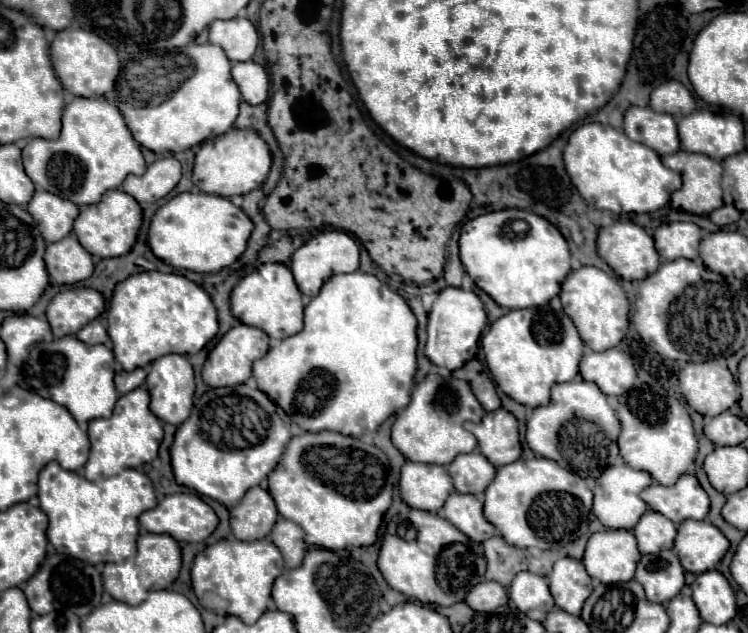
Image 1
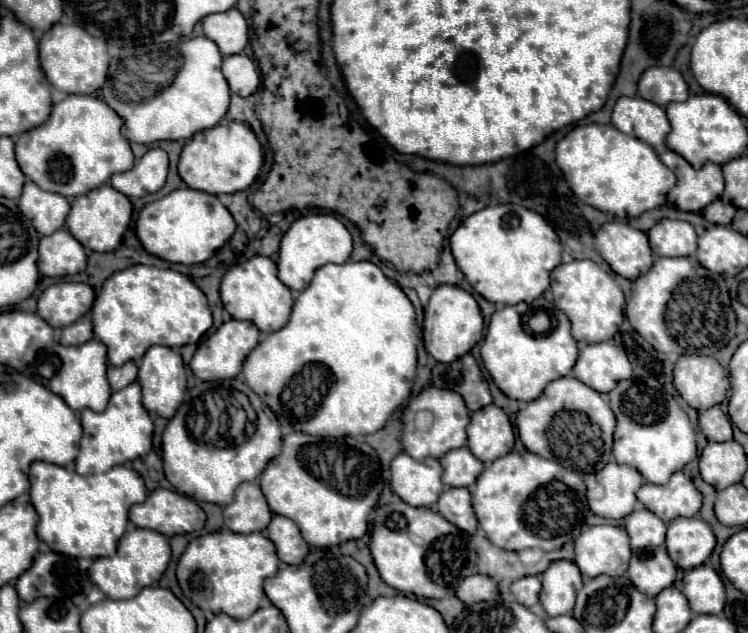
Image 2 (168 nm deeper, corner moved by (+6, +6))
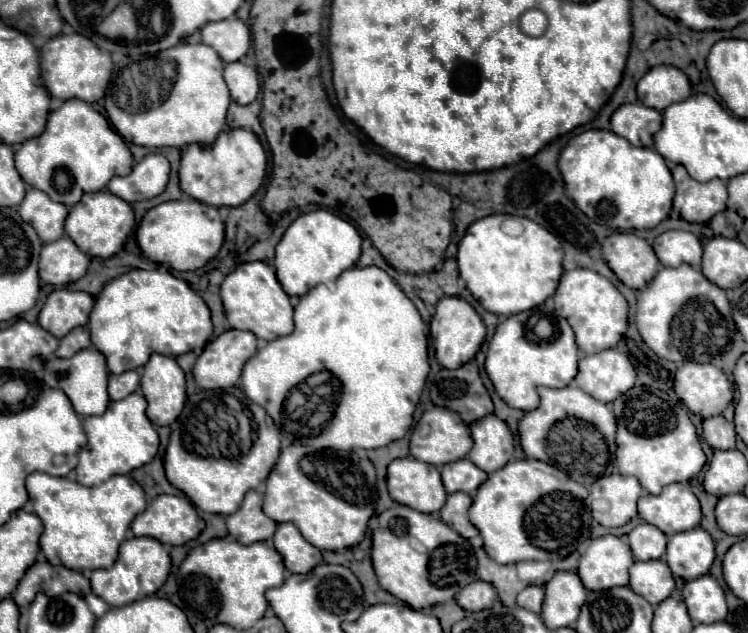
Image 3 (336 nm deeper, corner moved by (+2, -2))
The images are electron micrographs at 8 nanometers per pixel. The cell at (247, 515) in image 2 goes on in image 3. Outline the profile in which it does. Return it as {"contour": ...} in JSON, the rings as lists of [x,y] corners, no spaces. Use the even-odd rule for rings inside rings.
{"contour":[[[250,490],[244,496],[240,510],[226,518],[228,534],[232,534],[242,544],[270,540],[276,532],[276,522],[262,512],[262,498],[264,496],[258,490]]]}

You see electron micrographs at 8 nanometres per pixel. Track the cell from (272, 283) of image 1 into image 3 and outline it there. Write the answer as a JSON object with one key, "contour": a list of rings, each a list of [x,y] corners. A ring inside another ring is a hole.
{"contour":[[[244,262],[232,270],[220,286],[226,318],[232,328],[248,330],[260,340],[274,340],[292,332],[292,304],[290,296],[280,288],[274,268],[266,262]]]}

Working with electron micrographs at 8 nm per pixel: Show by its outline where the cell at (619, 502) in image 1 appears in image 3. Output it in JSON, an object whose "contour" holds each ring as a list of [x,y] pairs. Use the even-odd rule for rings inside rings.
{"contour":[[[610,474],[590,488],[590,512],[602,526],[624,526],[638,516],[636,500],[642,486],[634,476]]]}

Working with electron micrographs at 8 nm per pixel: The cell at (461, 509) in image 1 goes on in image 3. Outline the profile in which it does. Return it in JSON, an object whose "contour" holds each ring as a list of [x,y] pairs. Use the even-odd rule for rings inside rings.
{"contour":[[[454,492],[448,496],[444,508],[440,510],[440,518],[450,526],[454,528],[460,536],[464,538],[474,538],[478,536],[476,528],[472,528],[470,520],[468,520],[468,508],[472,504],[472,498],[464,492]]]}

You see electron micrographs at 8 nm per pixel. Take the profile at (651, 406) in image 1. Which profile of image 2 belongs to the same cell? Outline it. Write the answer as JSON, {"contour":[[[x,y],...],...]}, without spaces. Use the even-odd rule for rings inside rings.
{"contour":[[[620,382],[610,394],[610,408],[616,414],[616,432],[614,432],[613,455],[618,464],[628,464],[634,466],[648,482],[652,484],[666,484],[672,472],[682,470],[690,460],[696,458],[696,434],[694,428],[686,416],[686,412],[680,408],[674,396],[648,388],[642,382]]]}

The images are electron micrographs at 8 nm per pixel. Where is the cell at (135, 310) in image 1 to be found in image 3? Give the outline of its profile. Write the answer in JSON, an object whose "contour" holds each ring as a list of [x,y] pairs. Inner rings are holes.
{"contour":[[[130,270],[110,280],[96,296],[88,320],[88,330],[94,348],[104,354],[108,370],[112,374],[120,374],[144,366],[152,352],[160,352],[164,356],[174,356],[174,358],[186,352],[200,352],[212,338],[212,322],[206,302],[184,280],[172,276],[166,270]]]}

